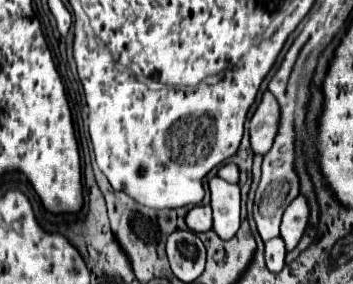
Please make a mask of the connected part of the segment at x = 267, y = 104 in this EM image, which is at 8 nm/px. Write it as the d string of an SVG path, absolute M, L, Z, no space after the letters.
M265 91L261 97L261 103L257 105L257 109L249 121L251 151L255 155L265 155L271 149L273 137L277 133L277 125L279 125L277 99L269 91Z

